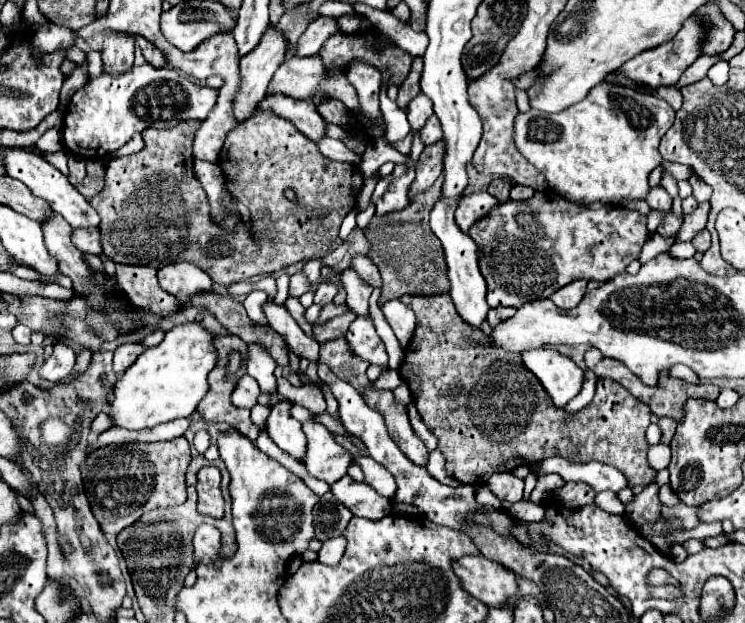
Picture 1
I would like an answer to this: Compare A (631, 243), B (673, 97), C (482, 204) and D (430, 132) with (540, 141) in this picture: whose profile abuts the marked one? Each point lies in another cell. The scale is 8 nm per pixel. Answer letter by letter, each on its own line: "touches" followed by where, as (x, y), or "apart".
A: touches (592, 203)
B: touches (664, 100)
C: apart
D: apart

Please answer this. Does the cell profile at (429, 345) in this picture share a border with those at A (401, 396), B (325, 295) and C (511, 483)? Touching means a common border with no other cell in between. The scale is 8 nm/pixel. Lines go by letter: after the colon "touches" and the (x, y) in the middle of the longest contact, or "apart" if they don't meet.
A: touches (409, 390)
B: apart
C: touches (498, 472)

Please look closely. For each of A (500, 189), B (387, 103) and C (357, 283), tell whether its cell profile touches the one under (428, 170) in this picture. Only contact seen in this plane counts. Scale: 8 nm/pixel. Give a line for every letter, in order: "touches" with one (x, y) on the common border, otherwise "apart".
A: apart
B: apart
C: apart

